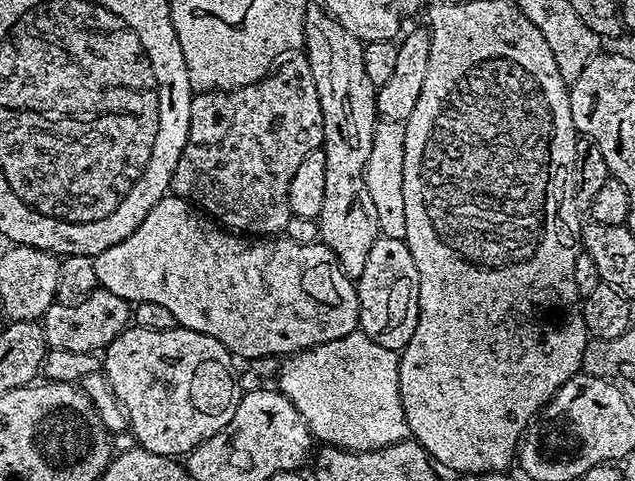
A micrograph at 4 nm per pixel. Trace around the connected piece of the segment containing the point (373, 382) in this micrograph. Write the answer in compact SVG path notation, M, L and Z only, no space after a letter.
M355 332L344 336L340 340L330 340L328 344L320 344L315 346L313 350L301 350L299 354L291 354L285 359L286 362L278 370L277 389L281 390L284 397L292 400L292 404L296 408L296 412L300 412L300 416L305 420L306 425L310 428L310 433L315 439L319 438L319 443L336 446L340 450L380 450L383 446L391 446L397 442L405 442L411 437L410 429L406 423L404 416L404 408L400 400L400 384L398 383L398 360L399 355L392 350L380 348L380 344L376 344L369 336L361 332Z

